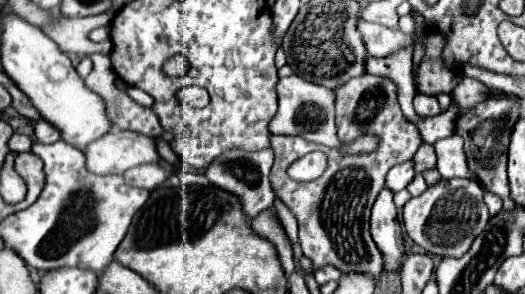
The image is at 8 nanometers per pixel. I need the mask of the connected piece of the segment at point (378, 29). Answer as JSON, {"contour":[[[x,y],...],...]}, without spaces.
{"contour":[[[365,20],[357,22],[357,30],[361,34],[361,40],[363,40],[369,56],[387,56],[393,50],[397,50],[399,46],[413,42],[413,36],[405,36],[399,30],[389,30],[381,24],[371,24]]]}

